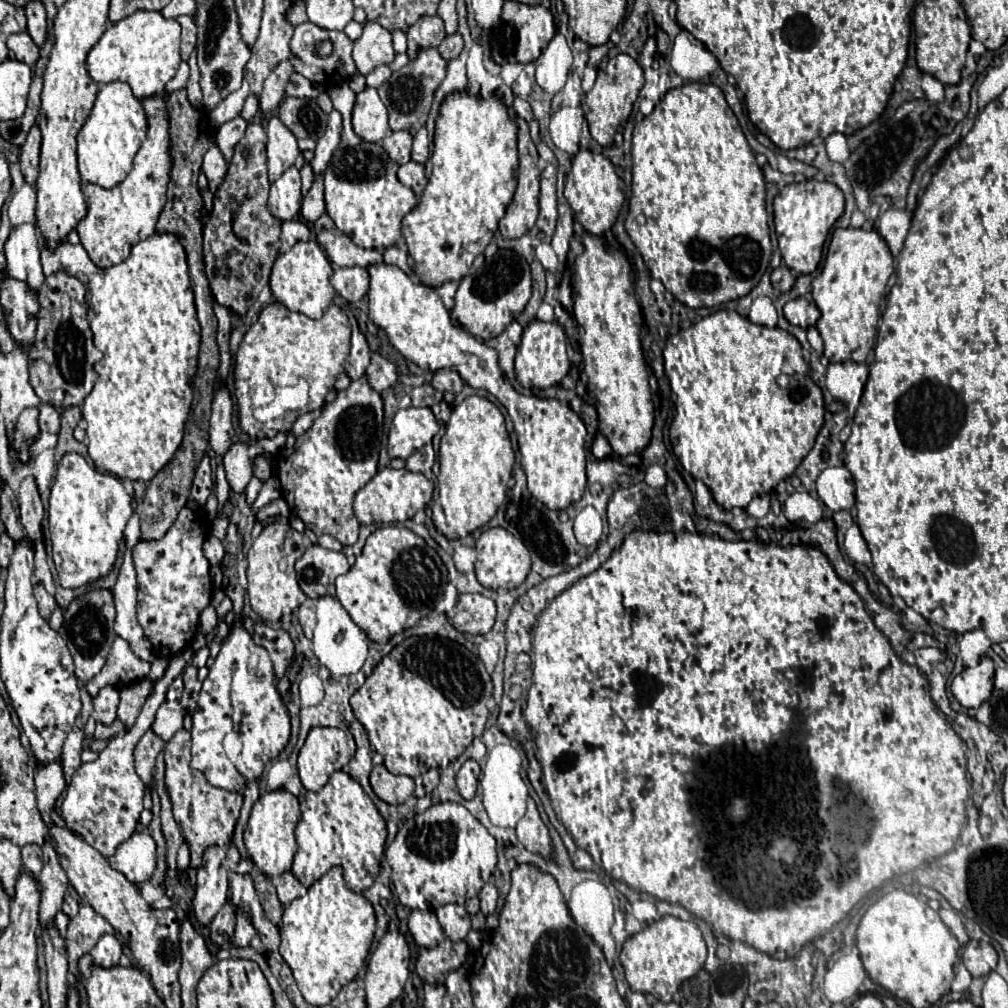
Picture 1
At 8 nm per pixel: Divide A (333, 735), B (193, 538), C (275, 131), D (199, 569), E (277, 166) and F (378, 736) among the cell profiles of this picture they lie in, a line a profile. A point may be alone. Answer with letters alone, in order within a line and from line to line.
A
B D
C E
F

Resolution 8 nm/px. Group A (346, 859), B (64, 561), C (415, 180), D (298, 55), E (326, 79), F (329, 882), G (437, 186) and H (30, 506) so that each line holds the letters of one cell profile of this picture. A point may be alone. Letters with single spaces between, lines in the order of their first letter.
A
B
C
D E
F
G
H

